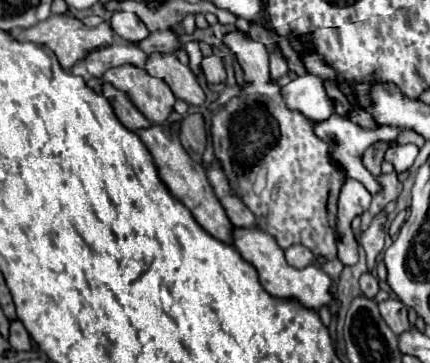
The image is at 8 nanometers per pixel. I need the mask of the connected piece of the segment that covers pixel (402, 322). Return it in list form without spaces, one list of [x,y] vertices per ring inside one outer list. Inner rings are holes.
[[[389,298],[385,302],[379,304],[379,312],[383,316],[383,320],[387,322],[387,326],[399,336],[403,334],[405,330],[409,330],[409,318],[407,318],[407,308],[405,304],[401,304],[399,300],[395,298]]]

